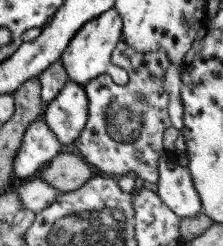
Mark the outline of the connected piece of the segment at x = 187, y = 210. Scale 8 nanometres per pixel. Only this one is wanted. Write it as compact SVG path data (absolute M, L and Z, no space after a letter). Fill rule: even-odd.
M165 151L158 161L158 181L154 185L156 194L163 204L179 218L196 217L202 213L202 201L195 189L188 166L176 162L175 152Z

